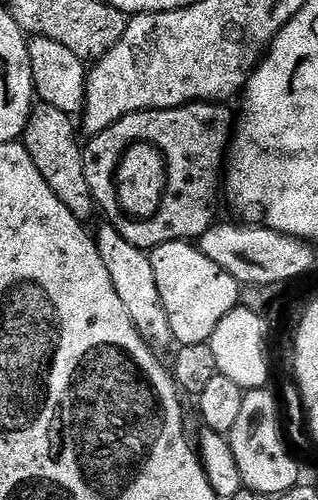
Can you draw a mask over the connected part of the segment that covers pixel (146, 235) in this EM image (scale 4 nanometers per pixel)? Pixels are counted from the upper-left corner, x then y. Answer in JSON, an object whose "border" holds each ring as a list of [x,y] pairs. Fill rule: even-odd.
{"border":[[[193,101],[191,105],[171,109],[136,111],[132,115],[124,115],[124,119],[112,123],[112,127],[85,142],[82,149],[84,175],[87,176],[97,208],[113,207],[107,211],[105,220],[113,223],[116,231],[120,231],[120,235],[124,235],[124,239],[128,239],[128,243],[137,249],[149,251],[173,241],[193,242],[219,220],[218,197],[220,201],[224,193],[224,162],[236,128],[235,114],[230,114],[222,105],[225,104]],[[142,142],[154,145],[162,153],[167,170],[174,172],[175,169],[178,174],[175,177],[173,174],[172,183],[167,184],[166,193],[154,217],[149,220],[127,219],[115,208],[118,205],[115,177],[123,155],[134,144]]]}

